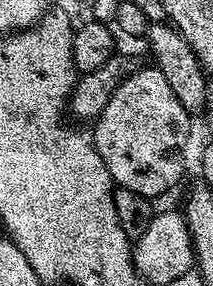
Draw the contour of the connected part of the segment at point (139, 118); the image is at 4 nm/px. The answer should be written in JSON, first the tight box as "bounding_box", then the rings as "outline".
{"bounding_box":[92,66,192,198],"outline":[[[156,66],[149,67],[139,67],[122,81],[108,98],[108,106],[93,121],[92,135],[115,185],[132,190],[132,194],[155,198],[176,187],[182,176],[182,147],[190,136],[192,116],[172,94],[164,74]]]}

